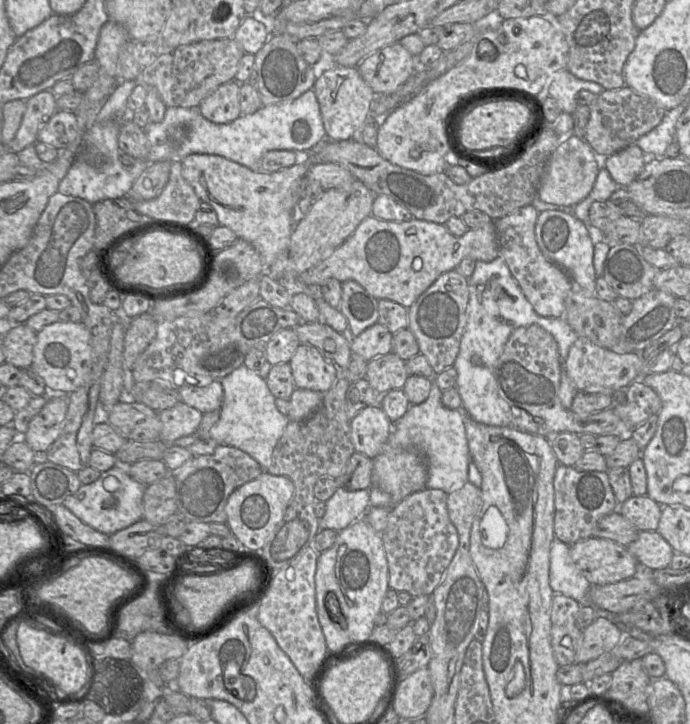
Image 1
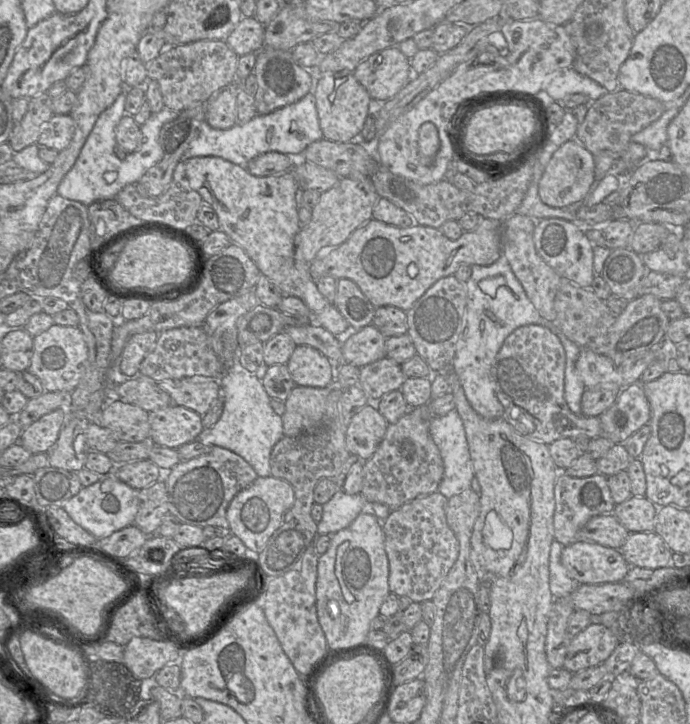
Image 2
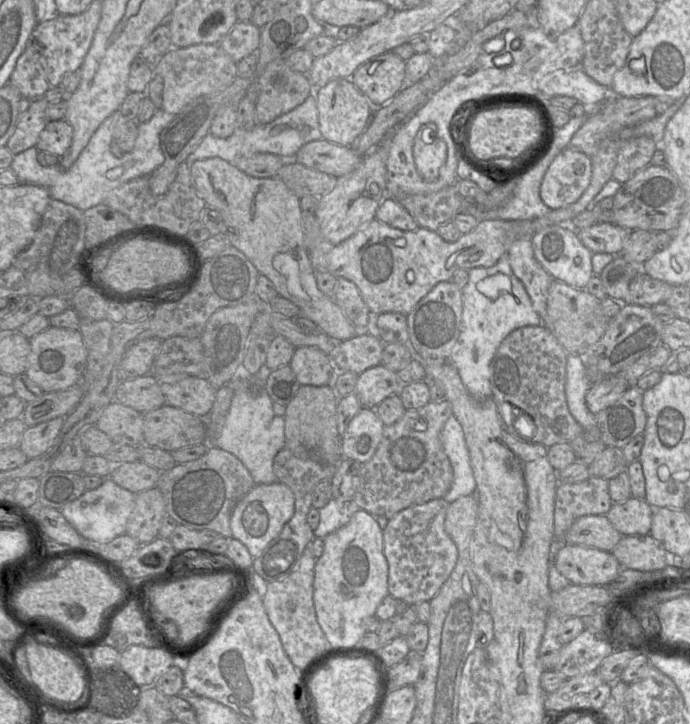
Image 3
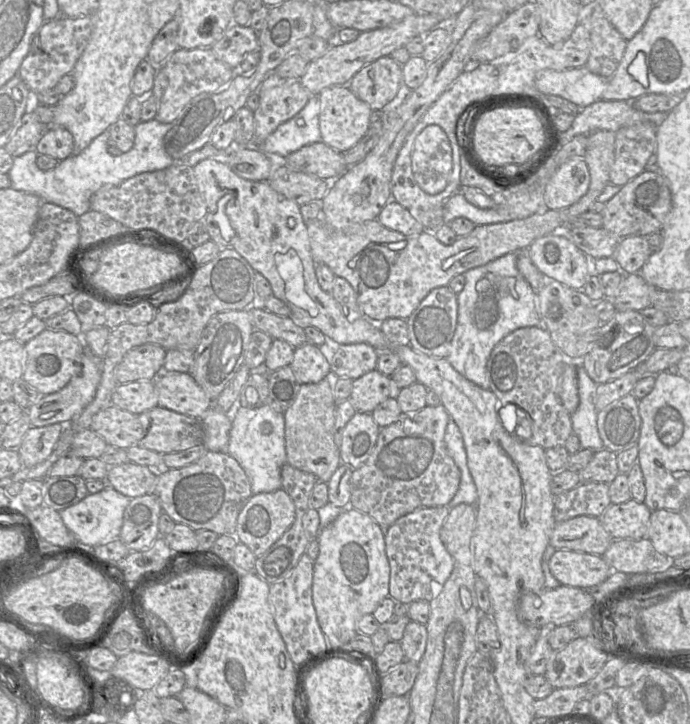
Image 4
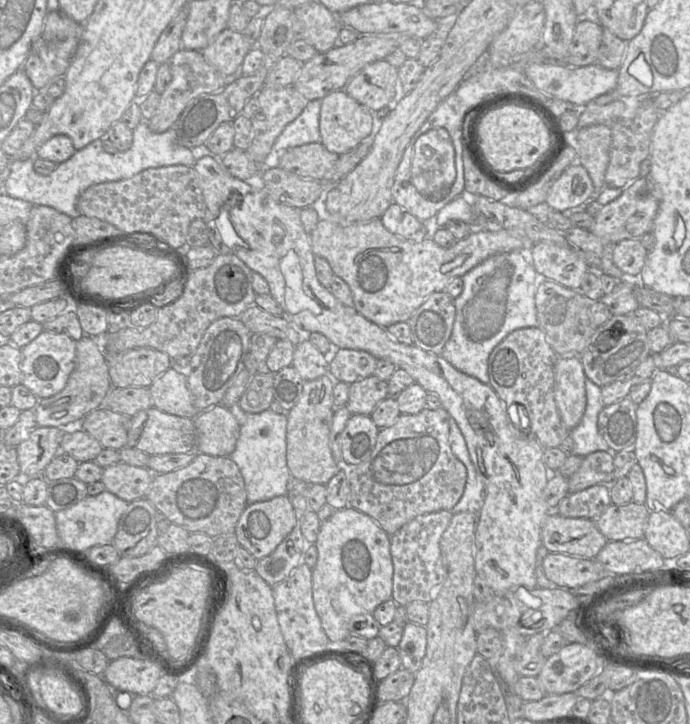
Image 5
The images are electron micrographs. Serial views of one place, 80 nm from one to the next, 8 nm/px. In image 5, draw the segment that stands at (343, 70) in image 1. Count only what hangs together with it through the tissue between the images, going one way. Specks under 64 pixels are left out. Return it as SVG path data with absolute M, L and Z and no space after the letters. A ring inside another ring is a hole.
M344 89L334 91L321 100L319 129L321 143L337 155L351 151L360 145L371 133L373 113L351 98Z

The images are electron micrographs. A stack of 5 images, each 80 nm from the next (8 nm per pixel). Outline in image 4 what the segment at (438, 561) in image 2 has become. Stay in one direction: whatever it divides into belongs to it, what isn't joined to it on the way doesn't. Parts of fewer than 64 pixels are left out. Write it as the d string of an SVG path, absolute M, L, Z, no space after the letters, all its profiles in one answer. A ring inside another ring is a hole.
M447 506L417 508L385 530L390 564L389 597L393 600L406 605L415 601L430 602L450 577L454 560L440 539L440 530L448 514Z

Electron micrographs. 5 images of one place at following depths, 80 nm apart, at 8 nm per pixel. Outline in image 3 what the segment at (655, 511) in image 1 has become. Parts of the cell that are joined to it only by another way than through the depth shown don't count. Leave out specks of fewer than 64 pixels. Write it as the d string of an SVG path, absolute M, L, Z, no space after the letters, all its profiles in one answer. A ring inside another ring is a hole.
M632 496L621 503L613 503L606 516L623 536L642 536L650 534L654 509L646 499Z

